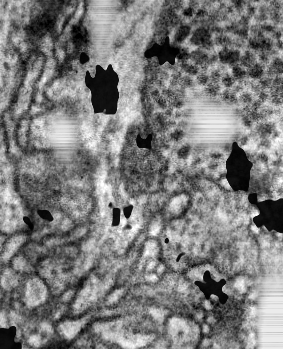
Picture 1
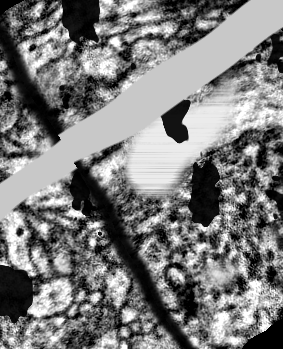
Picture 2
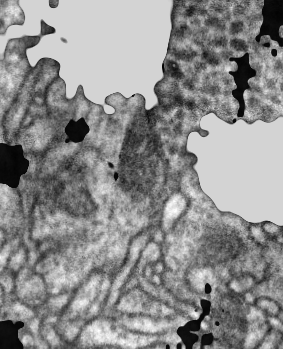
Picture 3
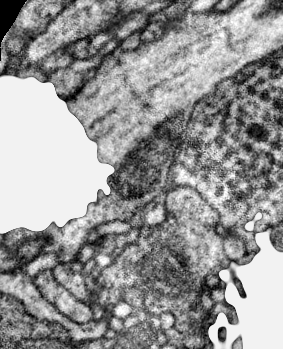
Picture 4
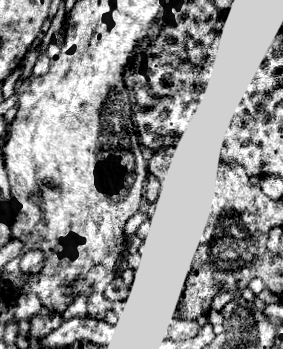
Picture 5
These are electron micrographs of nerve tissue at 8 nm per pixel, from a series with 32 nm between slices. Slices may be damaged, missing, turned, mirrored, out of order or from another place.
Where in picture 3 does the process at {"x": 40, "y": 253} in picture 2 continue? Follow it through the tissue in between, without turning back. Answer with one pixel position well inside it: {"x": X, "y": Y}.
{"x": 148, "y": 325}

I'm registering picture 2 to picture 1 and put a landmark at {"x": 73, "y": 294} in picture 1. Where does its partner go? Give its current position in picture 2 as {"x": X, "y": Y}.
{"x": 19, "y": 154}

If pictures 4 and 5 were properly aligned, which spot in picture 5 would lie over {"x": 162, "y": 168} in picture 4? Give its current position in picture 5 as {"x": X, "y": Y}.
{"x": 132, "y": 150}

